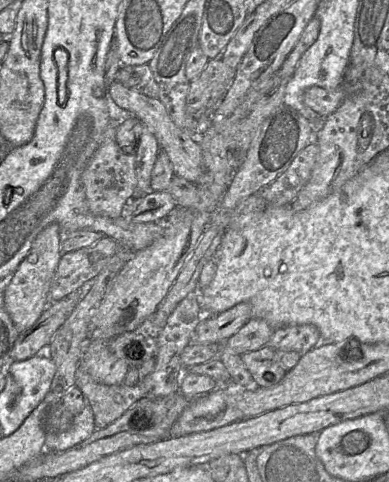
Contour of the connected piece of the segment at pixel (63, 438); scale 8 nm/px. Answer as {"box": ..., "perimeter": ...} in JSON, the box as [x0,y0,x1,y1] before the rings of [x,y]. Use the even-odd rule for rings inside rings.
{"box":[45,405,96,451],"perimeter":[[[90,405],[74,417],[68,430],[60,433],[47,433],[45,440],[46,451],[65,451],[87,439],[96,427]]]}

